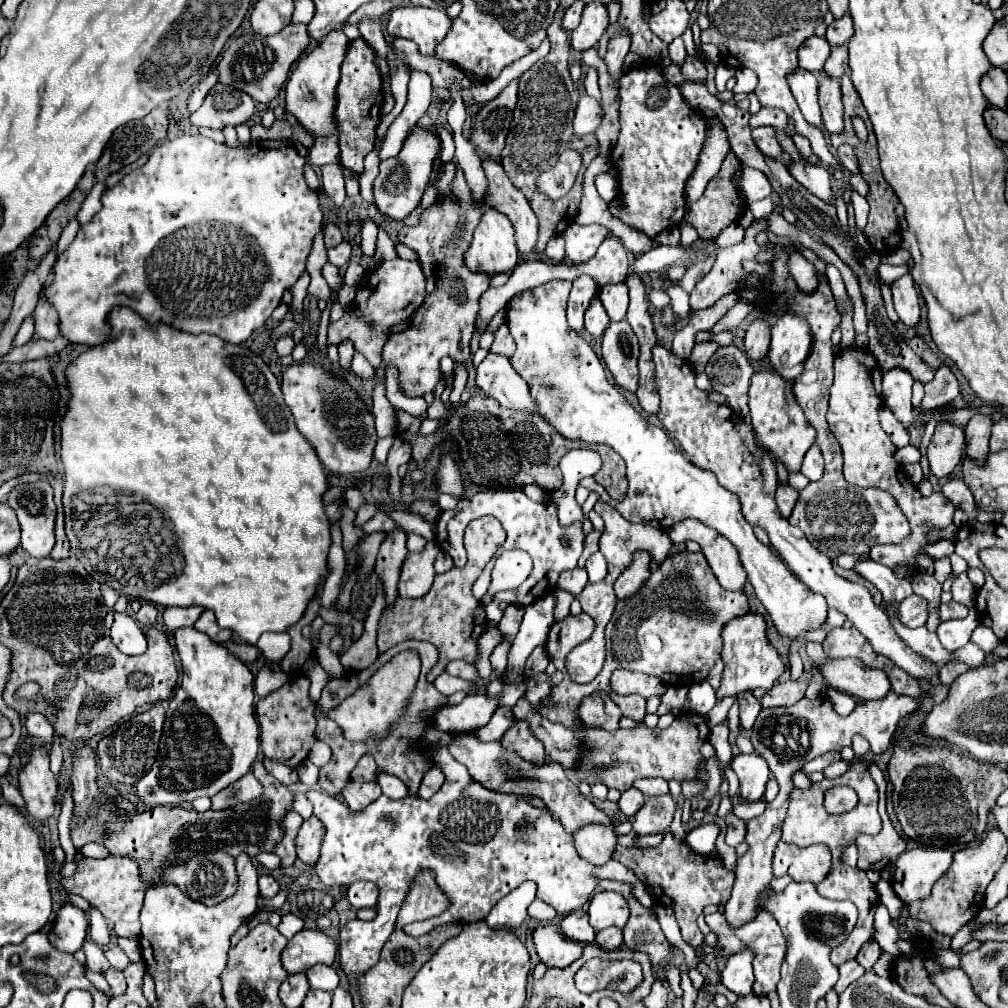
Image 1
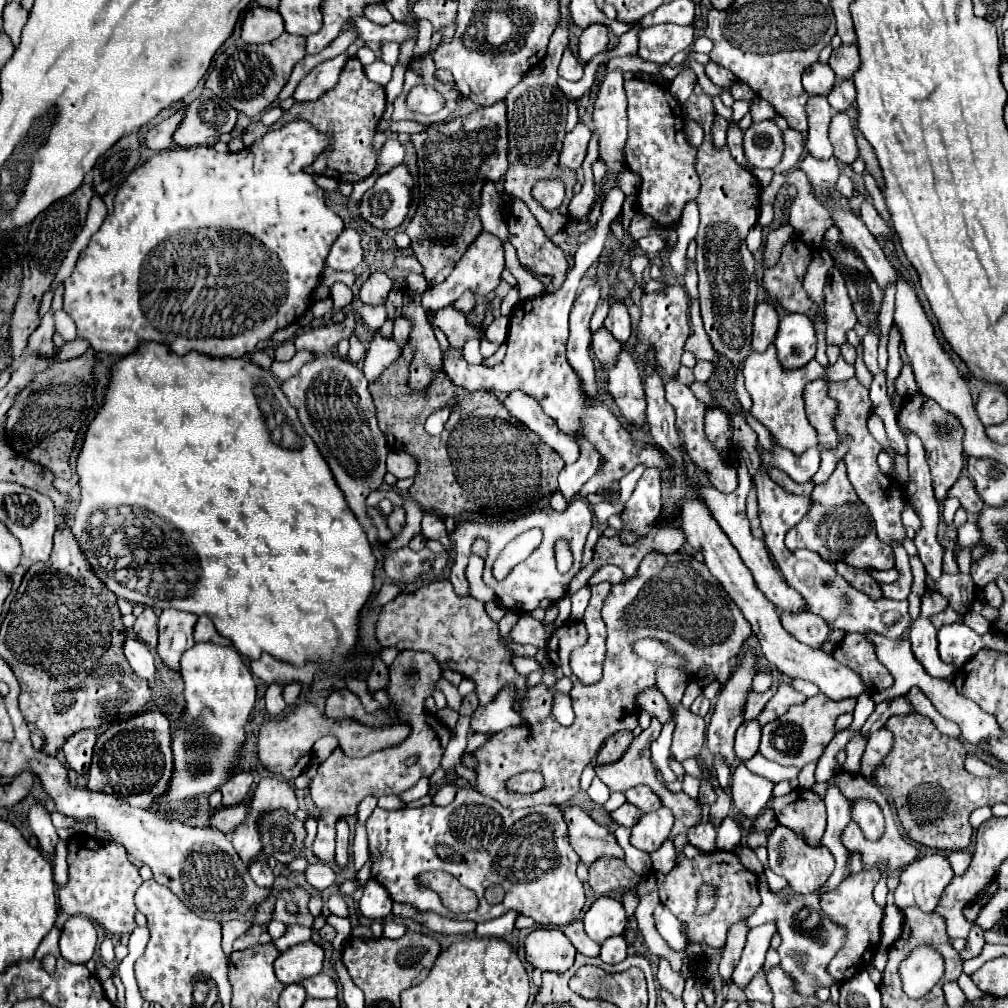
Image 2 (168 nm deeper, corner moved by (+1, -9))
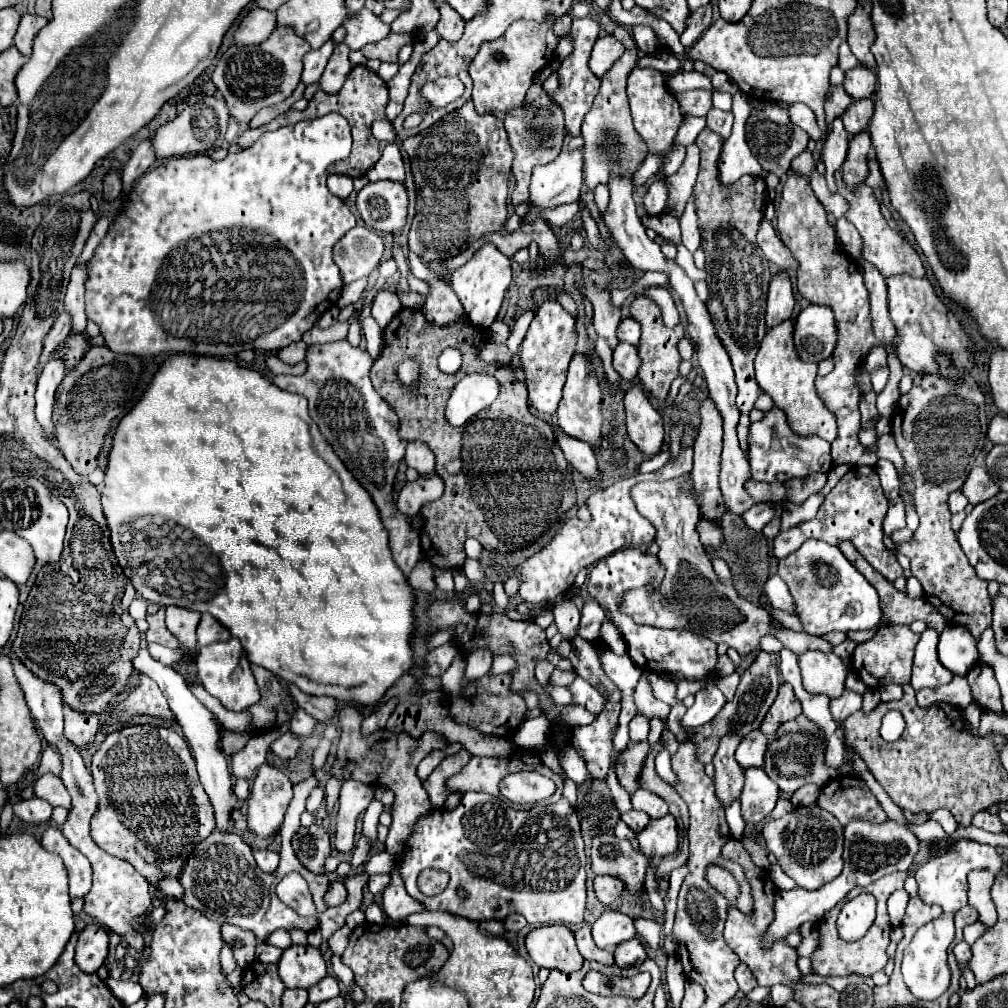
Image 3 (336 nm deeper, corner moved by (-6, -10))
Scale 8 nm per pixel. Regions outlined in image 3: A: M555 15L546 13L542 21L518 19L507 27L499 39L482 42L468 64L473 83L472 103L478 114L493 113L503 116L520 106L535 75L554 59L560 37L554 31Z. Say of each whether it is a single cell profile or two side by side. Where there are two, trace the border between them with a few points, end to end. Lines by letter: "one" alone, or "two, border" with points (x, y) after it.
A: one

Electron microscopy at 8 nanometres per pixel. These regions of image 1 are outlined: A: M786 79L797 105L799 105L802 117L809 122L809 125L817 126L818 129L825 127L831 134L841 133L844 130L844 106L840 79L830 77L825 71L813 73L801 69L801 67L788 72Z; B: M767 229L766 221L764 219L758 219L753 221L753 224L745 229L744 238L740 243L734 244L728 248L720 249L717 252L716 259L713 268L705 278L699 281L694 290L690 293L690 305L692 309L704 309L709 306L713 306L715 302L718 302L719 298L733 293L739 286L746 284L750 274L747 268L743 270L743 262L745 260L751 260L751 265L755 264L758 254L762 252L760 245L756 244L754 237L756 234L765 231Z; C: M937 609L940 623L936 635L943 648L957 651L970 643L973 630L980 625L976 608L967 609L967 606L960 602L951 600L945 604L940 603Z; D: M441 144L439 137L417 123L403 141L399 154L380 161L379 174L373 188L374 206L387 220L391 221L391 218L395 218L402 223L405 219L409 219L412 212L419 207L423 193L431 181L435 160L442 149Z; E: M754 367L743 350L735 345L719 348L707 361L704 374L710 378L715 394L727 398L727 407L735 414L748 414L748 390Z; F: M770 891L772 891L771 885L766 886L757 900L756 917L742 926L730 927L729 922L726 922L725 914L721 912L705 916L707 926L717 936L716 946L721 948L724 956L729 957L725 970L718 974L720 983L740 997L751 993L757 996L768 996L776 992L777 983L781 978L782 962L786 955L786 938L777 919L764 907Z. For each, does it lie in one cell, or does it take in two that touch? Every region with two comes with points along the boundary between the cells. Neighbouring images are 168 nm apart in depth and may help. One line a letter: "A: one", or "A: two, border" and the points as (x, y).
A: two, border (818, 73), (817, 102), (823, 126)
B: one
C: two, border (968, 609), (965, 617), (940, 621)
D: one
E: one
F: two, border (729, 957), (742, 949), (748, 949), (751, 952), (753, 971), (752, 992)

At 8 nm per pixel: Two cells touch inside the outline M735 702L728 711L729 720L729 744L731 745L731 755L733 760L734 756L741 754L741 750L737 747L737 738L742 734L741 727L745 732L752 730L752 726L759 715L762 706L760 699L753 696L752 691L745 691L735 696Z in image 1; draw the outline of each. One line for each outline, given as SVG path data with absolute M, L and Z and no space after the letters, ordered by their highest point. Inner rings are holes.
M745 691L737 694L737 700L739 703L740 726L748 733L752 730L752 726L756 721L757 715L759 715L760 710L762 710L760 699L755 698L752 691Z
M735 696L735 702L733 704L733 706L731 706L731 708L728 711L728 719L729 720L729 736L728 736L728 740L729 740L729 744L731 745L731 755L732 755L732 759L733 760L734 756L737 756L739 754L741 754L741 750L739 750L739 748L737 747L736 743L737 743L737 738L739 738L739 736L742 734L741 732L741 726L740 726L740 712L739 712L739 703L737 700L737 697Z

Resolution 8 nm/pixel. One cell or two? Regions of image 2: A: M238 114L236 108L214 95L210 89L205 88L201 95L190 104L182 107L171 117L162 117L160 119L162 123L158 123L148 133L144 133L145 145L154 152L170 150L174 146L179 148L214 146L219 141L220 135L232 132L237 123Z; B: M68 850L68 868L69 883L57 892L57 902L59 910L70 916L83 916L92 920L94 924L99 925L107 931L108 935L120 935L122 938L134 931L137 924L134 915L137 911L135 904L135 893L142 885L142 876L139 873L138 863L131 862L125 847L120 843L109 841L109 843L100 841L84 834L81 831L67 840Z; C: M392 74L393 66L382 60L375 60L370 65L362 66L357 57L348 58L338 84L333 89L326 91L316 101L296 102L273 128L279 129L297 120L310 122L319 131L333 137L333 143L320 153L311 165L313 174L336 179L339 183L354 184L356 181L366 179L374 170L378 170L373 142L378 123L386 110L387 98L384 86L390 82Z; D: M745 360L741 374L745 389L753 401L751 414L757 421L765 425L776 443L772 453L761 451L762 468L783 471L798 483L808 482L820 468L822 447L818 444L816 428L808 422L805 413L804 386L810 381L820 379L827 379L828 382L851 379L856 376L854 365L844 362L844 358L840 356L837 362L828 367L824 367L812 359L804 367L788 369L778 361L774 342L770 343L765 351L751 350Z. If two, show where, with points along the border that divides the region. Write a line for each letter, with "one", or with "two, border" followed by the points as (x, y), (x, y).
A: two, border (182, 109), (181, 119), (170, 138), (174, 145)
B: one
C: two, border (365, 66), (365, 74), (373, 82), (383, 86)
D: two, border (776, 444), (788, 448), (795, 454), (802, 453), (812, 446), (818, 446)

